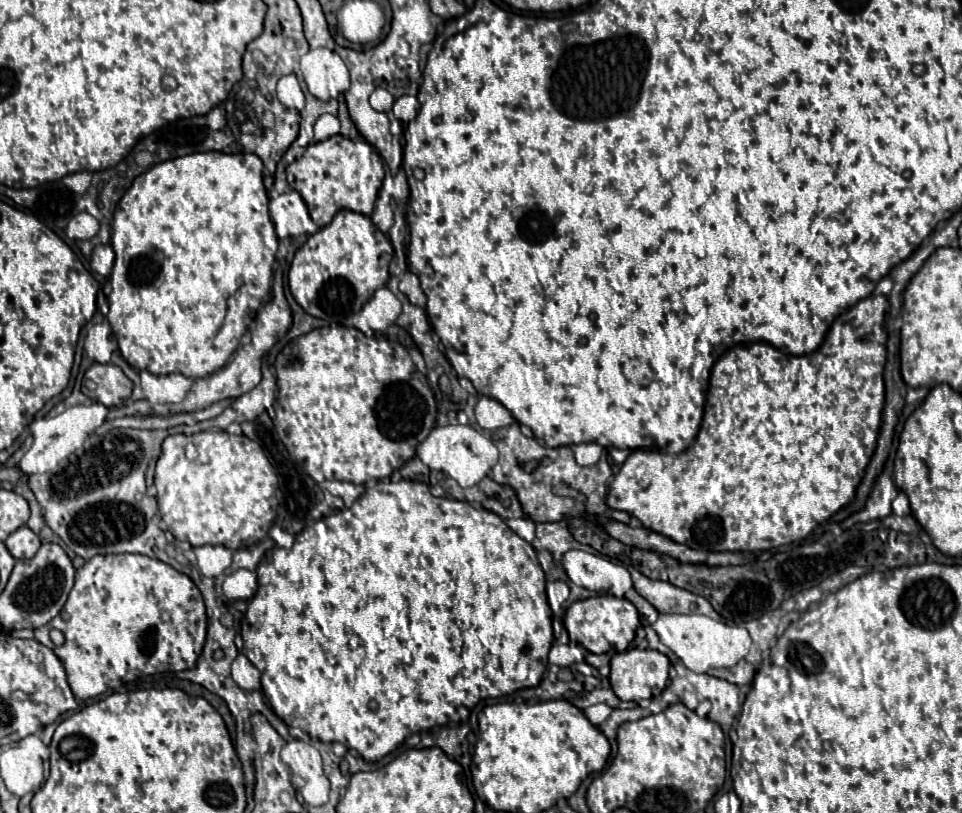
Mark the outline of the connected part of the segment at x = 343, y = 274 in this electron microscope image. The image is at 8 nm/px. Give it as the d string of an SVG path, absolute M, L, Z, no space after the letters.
M338 211L330 225L310 235L296 251L288 271L290 293L306 313L328 323L344 323L362 309L376 289L386 285L392 255L394 249L388 237L370 217L354 211Z

